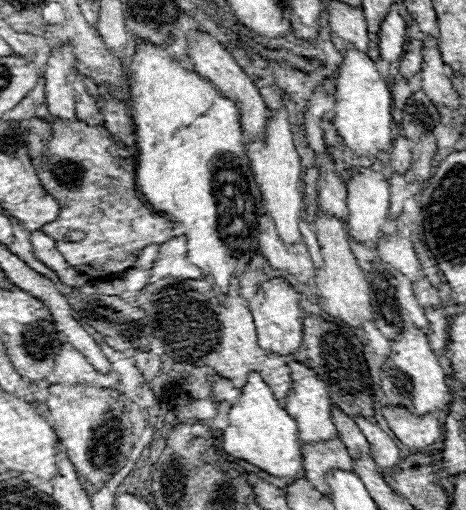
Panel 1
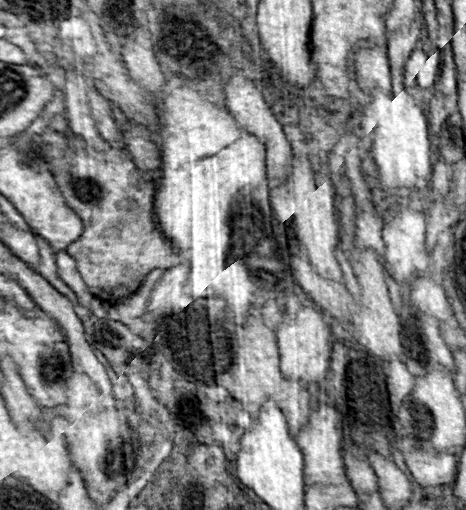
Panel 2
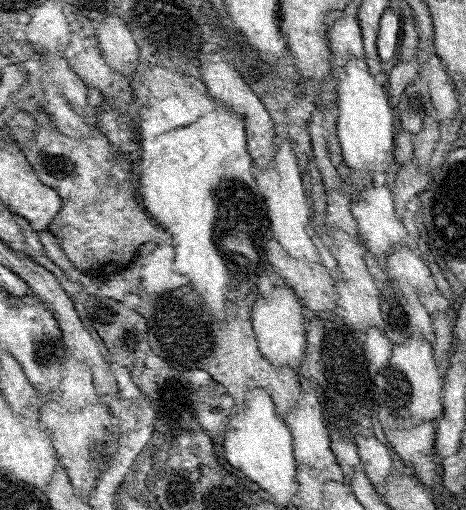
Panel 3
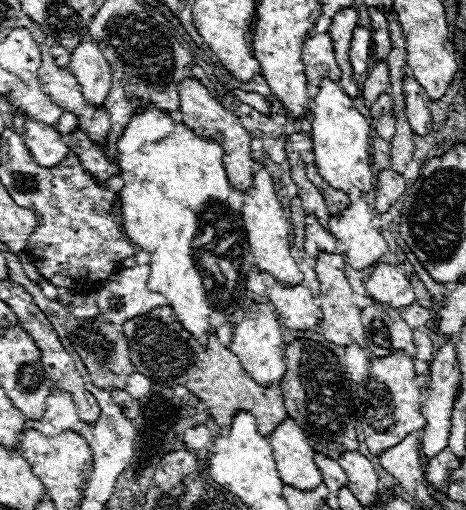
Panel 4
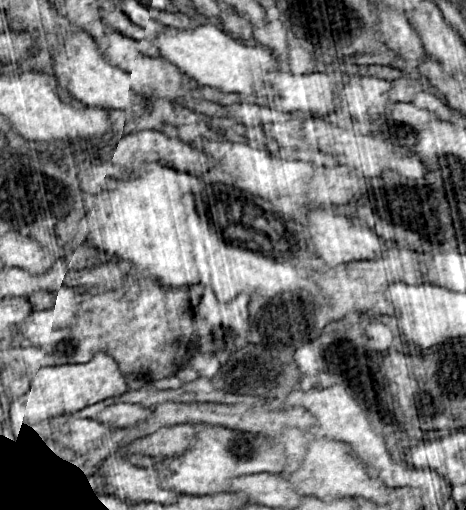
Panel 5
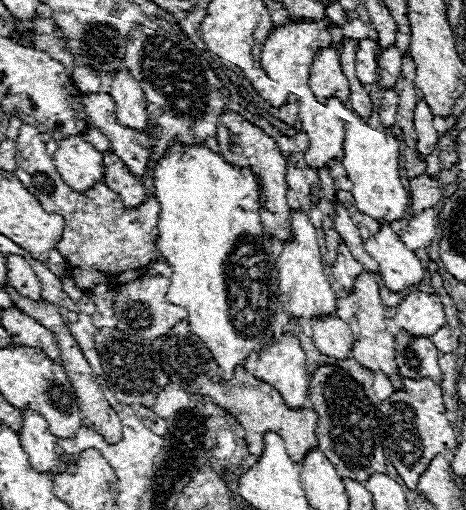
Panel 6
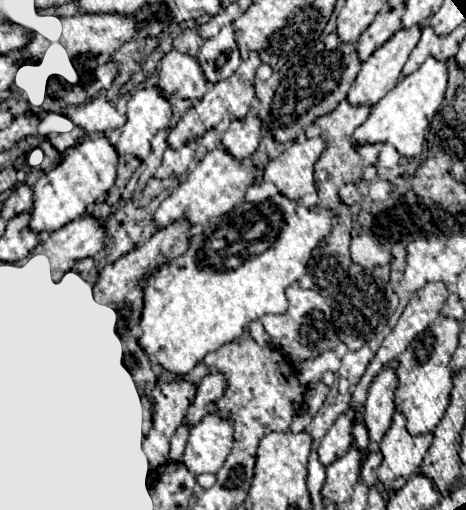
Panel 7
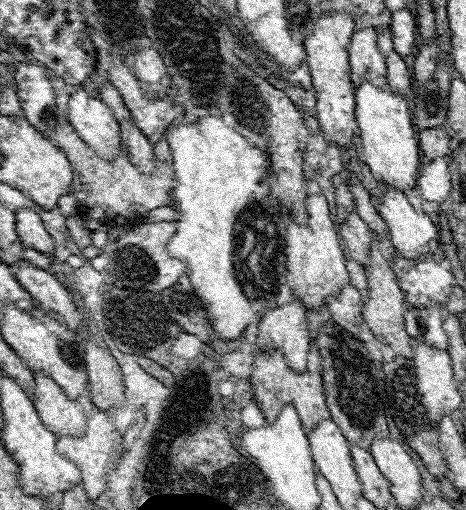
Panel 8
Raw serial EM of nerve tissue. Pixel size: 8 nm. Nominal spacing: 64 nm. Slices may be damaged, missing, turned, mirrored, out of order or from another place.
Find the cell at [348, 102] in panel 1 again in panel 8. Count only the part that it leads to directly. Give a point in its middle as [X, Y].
[387, 131]

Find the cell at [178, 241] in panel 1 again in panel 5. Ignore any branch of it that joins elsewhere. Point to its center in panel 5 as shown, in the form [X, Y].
[220, 330]

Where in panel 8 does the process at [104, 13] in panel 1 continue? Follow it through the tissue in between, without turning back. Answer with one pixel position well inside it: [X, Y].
[151, 73]

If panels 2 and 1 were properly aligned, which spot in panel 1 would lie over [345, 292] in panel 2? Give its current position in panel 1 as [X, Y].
[311, 265]

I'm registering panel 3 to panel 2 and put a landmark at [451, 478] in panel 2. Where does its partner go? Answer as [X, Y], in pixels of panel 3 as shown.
[428, 445]

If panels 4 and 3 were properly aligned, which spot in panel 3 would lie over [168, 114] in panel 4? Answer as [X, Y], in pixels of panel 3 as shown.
[195, 98]

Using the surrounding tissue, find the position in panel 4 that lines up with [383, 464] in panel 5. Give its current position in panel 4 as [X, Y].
[94, 509]

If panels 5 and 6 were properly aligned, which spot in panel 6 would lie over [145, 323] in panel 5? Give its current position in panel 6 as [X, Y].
[110, 241]

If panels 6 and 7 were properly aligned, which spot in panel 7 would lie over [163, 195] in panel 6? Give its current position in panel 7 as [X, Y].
[193, 362]

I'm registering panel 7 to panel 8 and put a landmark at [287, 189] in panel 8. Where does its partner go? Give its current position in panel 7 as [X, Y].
[175, 238]

